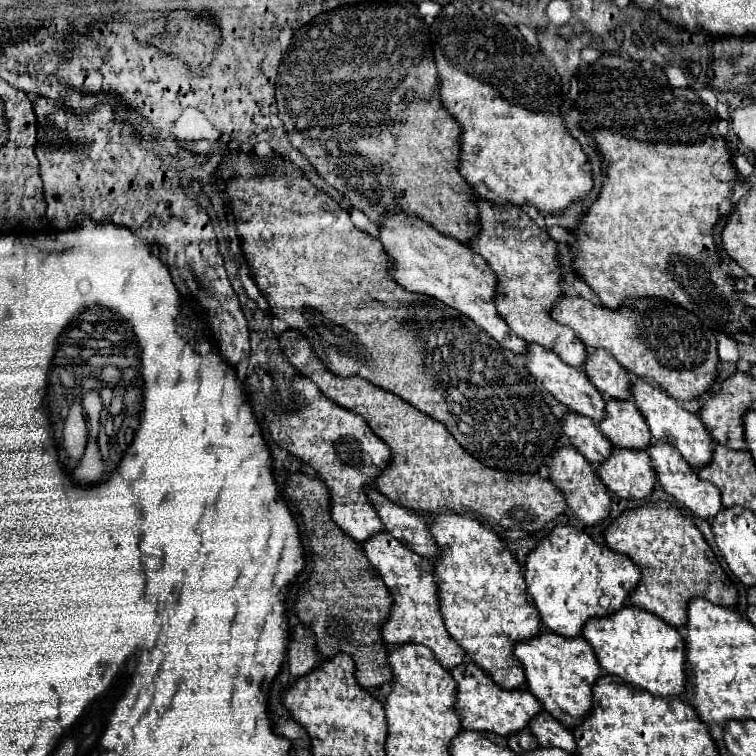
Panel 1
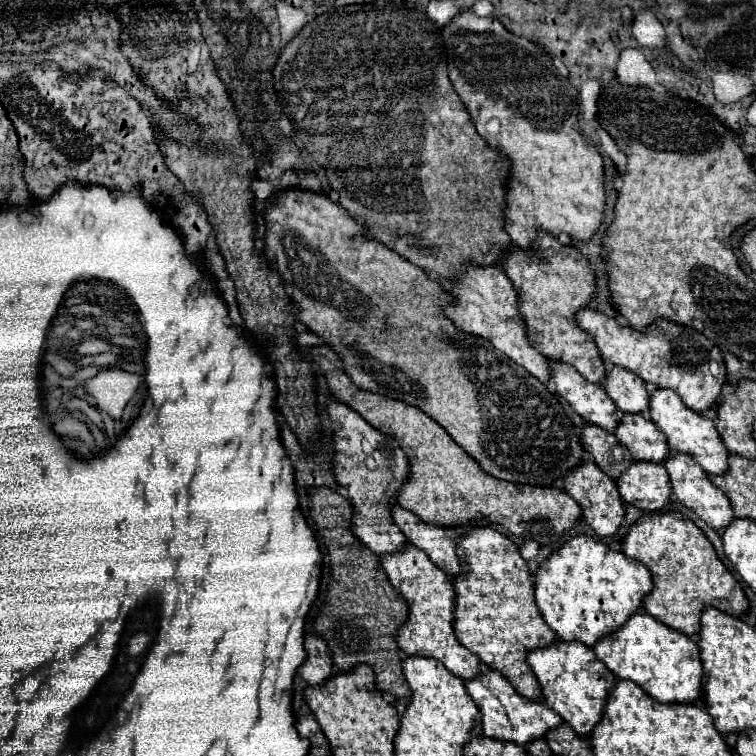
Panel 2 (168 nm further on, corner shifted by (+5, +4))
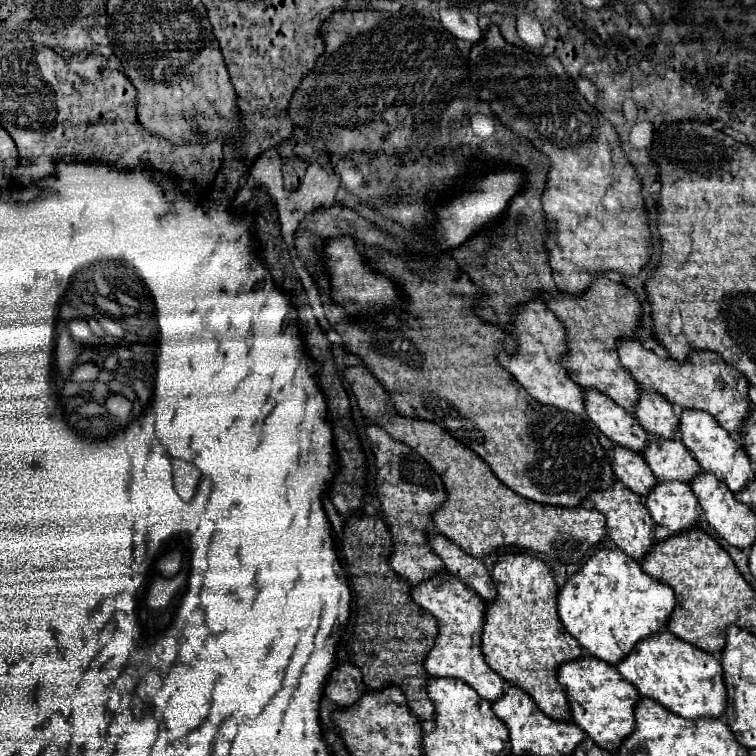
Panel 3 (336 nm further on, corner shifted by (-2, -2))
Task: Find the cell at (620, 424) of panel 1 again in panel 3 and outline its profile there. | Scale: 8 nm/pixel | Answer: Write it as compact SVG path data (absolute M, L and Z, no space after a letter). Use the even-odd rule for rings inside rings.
M652 438L646 442L642 456L658 480L690 482L698 472L702 472L680 440Z

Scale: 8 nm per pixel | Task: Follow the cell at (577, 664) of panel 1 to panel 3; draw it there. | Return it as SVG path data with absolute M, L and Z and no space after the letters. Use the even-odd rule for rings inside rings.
M582 656L570 660L558 668L558 682L566 688L568 704L572 710L572 720L604 750L616 752L618 744L634 728L634 706L640 698L638 690L626 682L614 666L596 660L594 656Z

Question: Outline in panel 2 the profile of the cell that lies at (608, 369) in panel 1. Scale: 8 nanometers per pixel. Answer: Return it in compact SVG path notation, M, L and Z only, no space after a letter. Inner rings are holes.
M613 366L613 370L605 376L603 388L621 412L641 414L649 410L647 384L629 370Z

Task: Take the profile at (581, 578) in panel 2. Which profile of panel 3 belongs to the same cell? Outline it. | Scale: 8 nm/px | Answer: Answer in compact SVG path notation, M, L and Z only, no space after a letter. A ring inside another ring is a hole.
M618 548L596 550L558 590L558 616L562 626L578 640L584 652L612 666L628 656L638 640L666 630L674 604L672 588L648 576L634 558Z

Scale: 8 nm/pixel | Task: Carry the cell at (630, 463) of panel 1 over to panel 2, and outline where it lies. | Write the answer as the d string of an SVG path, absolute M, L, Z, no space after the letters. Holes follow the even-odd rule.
M633 462L617 480L621 498L645 512L657 512L671 502L671 480L663 464Z

